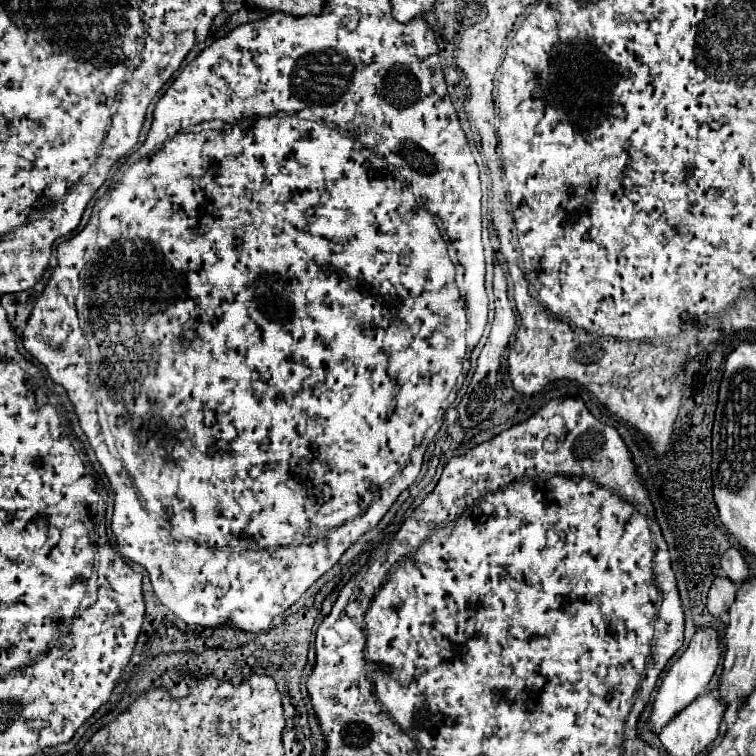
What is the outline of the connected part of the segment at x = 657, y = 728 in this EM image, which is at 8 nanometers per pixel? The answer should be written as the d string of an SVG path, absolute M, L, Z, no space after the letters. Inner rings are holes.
M708 629L708 631L696 631L688 649L684 651L684 655L670 667L670 671L666 673L660 689L658 689L658 695L652 703L652 713L650 713L650 719L648 719L648 729L654 733L654 735L660 735L660 731L682 711L686 709L692 699L696 699L702 691L706 691L706 685L710 683L716 667L718 667L718 661L720 661L720 649L718 649L718 635L716 631Z

